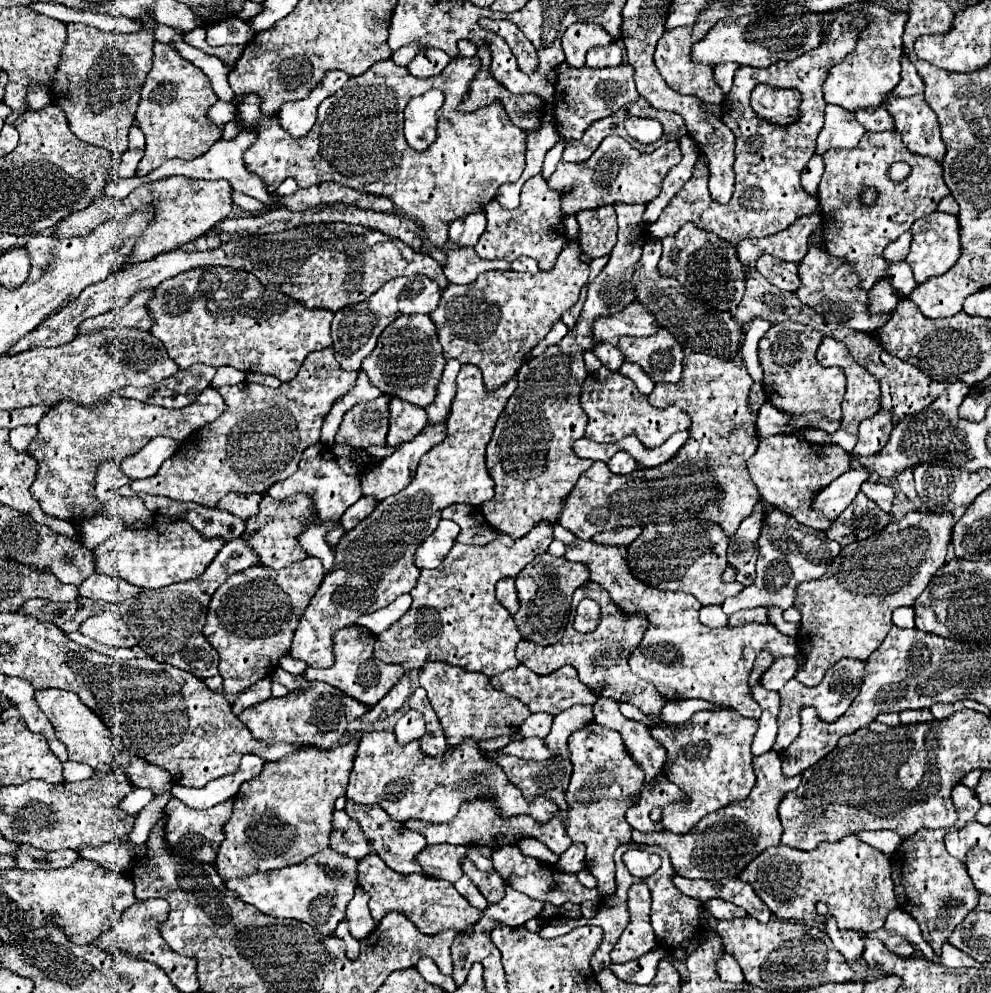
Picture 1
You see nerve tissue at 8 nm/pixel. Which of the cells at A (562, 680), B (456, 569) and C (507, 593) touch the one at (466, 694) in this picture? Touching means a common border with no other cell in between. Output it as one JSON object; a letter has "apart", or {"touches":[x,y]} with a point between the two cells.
{"A":{"touches":[510,695]},"B":{"touches":[456,666]},"C":"apart"}

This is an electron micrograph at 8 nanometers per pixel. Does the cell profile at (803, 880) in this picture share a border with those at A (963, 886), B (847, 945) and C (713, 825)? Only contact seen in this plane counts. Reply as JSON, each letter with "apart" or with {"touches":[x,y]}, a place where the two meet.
{"A":{"touches":[892,882]},"B":{"touches":[846,928]},"C":{"touches":[758,855]}}

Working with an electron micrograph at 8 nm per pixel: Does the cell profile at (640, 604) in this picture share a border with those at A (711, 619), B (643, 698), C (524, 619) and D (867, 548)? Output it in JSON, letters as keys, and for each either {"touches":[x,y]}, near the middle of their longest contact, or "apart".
{"A":{"touches":[707,625]},"B":{"touches":[640,640]},"C":{"touches":[582,563]},"D":{"touches":[797,643]}}

